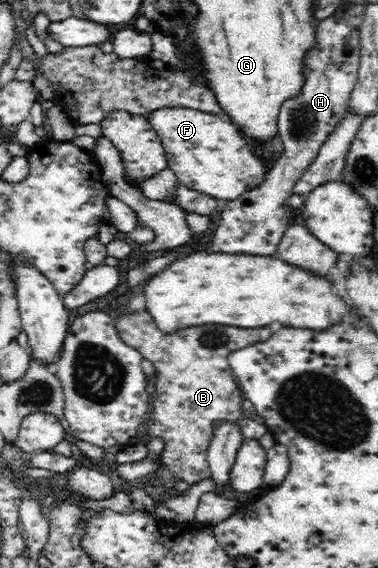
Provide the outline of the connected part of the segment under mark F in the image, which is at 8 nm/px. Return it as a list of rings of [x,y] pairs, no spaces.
[[[170,106],[154,110],[148,121],[164,147],[167,168],[174,171],[182,185],[224,202],[266,181],[268,162],[256,154],[250,138],[230,120],[185,106]]]

